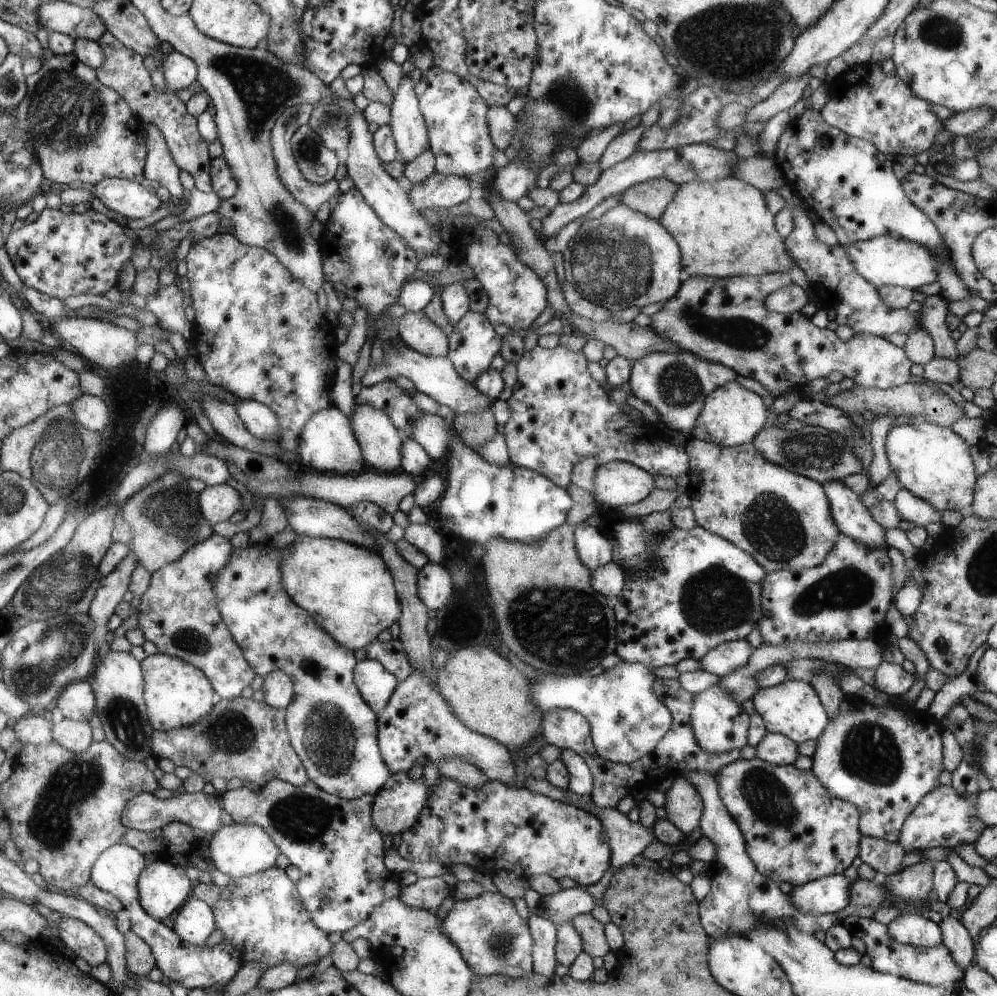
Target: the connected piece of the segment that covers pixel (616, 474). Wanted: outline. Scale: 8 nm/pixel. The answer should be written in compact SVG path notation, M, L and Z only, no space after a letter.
M613 462L597 465L591 494L596 506L608 510L640 502L655 488L652 473L635 464Z

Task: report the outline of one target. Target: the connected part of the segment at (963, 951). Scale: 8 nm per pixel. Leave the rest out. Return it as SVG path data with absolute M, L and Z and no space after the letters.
M949 913L944 916L937 917L938 923L941 925L944 939L942 944L950 950L954 958L954 962L964 968L964 971L974 961L974 946L972 937L968 929L962 924L958 918L952 917Z

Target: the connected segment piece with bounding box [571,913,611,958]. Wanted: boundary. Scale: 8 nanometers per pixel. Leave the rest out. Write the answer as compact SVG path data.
M582 913L572 918L574 928L581 933L584 941L584 952L589 954L592 958L594 956L606 956L611 951L604 935L604 925L592 917L591 913Z

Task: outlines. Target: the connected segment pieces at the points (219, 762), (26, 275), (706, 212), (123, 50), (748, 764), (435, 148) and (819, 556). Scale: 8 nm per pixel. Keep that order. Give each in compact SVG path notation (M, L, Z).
M238 696L236 699L221 699L212 713L192 726L168 730L168 732L154 731L153 756L156 759L171 760L176 766L186 766L199 775L210 774L213 777L224 778L226 781L239 778L244 786L248 787L261 787L274 779L301 787L310 780L300 757L292 748L289 731L285 725L287 714L286 709L272 708L266 702L253 700L252 697L247 699Z
M45 208L36 221L19 230L12 230L4 248L25 286L64 301L80 294L105 296L114 286L118 287L119 273L124 264L132 260L133 248L137 244L148 248L152 255L156 253L167 258L176 254L180 242L188 234L191 234L193 242L197 242L221 230L223 227L218 214L214 213L192 220L182 219L173 228L157 230L155 224L148 224L144 228L123 227L94 210L79 214L63 213L60 208Z
M724 178L716 182L693 180L681 184L677 196L669 204L660 220L662 225L673 235L680 245L683 261L684 278L690 276L709 276L716 278L732 278L735 276L762 276L769 273L788 274L798 286L808 293L813 290L806 274L796 268L796 261L790 256L781 233L777 231L776 215L766 206L764 193L746 181L734 178Z
M107 30L100 36L98 44L104 49L107 58L102 68L96 69L98 80L108 88L114 89L114 92L120 93L129 102L133 112L142 116L142 120L146 120L146 124L158 126L174 162L181 170L186 170L189 176L194 178L195 188L202 192L212 192L212 159L208 154L208 145L198 132L198 121L189 112L188 104L179 96L158 89L150 78L144 57L133 49L126 48L126 45L110 34L110 31Z
M754 757L750 760L738 758L733 763L726 764L722 768L721 772L715 775L720 789L721 799L725 803L725 807L733 815L734 820L740 825L741 831L745 835L745 839L748 841L749 855L752 857L754 864L761 871L762 876L770 877L770 880L777 881L781 886L786 888L796 888L803 884L808 884L814 880L821 879L828 875L843 874L852 862L854 858L860 854L860 842L862 840L862 833L860 829L861 810L857 805L838 799L829 792L829 789L822 784L820 778L811 770L802 771L796 768L794 765L773 765L768 764L766 761L760 760L758 757Z
M432 67L422 72L422 78L417 82L417 96L420 98L420 109L428 125L429 147L435 156L435 170L443 175L468 176L492 166L497 142L493 140L491 126L488 120L490 106L484 97L467 80L456 76L445 69Z
M689 438L685 448L692 465L687 472L687 494L691 498L691 509L698 525L708 532L733 541L738 548L753 555L754 560L769 573L788 569L804 570L826 560L841 532L834 524L824 486L818 481L774 464L752 442L737 447L723 447Z

